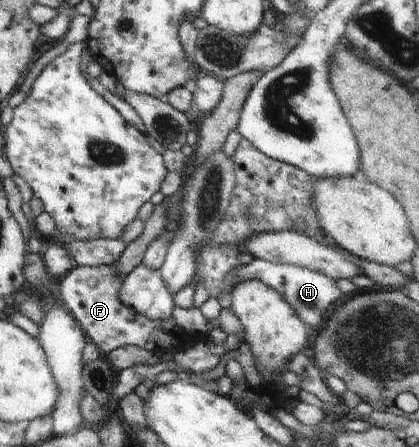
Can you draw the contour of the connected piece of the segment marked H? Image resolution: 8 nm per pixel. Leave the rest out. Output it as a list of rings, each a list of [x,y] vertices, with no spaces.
[[[259,258],[253,259],[249,264],[239,265],[231,273],[231,279],[237,279],[238,282],[257,280],[273,287],[289,303],[289,307],[293,307],[293,313],[297,313],[297,317],[311,329],[315,329],[323,321],[323,314],[331,307],[331,303],[335,303],[342,296],[342,292],[335,285],[336,281],[325,277],[319,271],[309,271],[297,265],[273,263]]]

